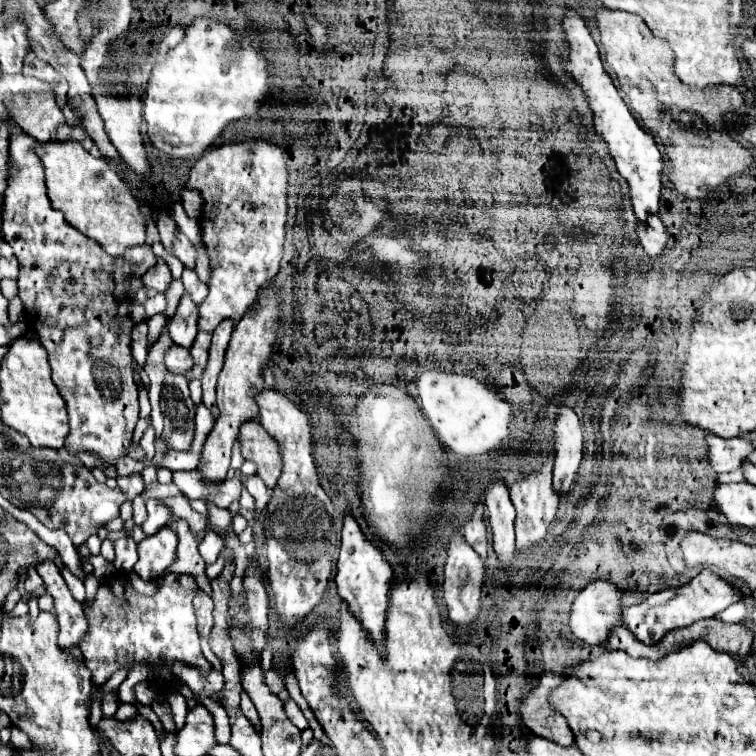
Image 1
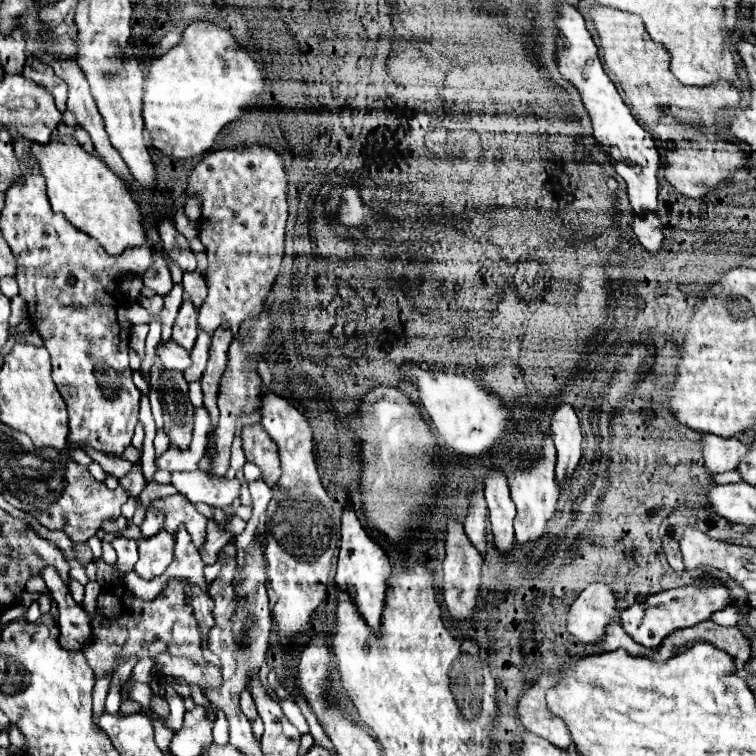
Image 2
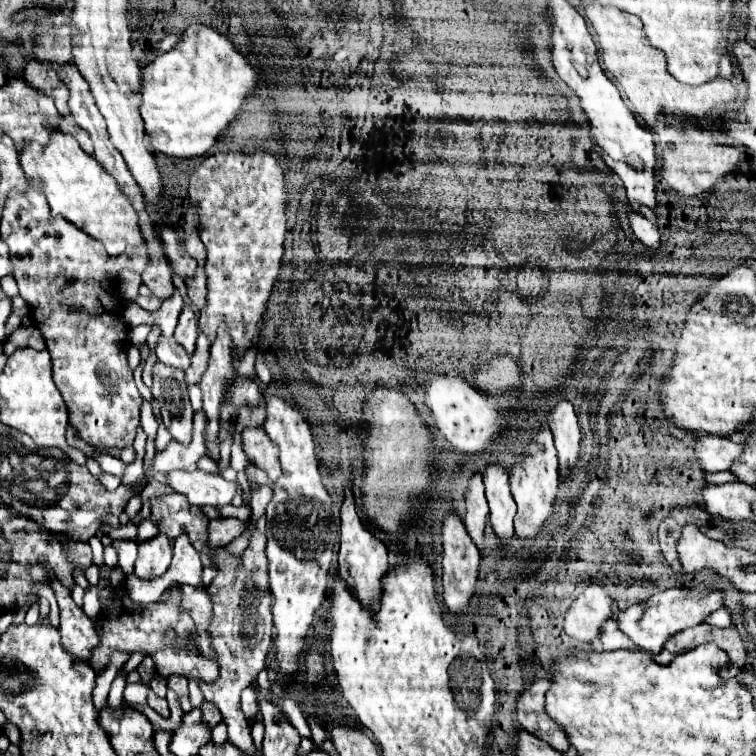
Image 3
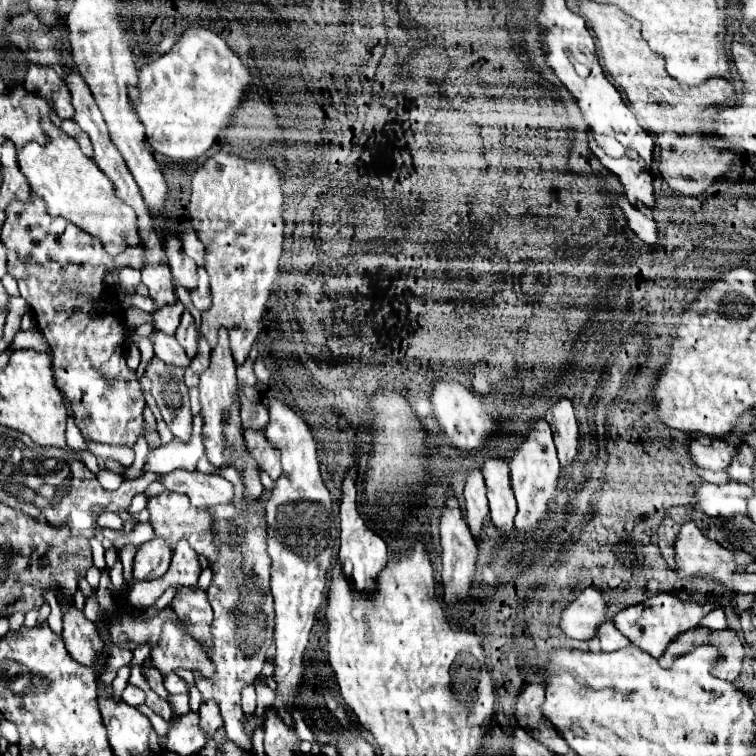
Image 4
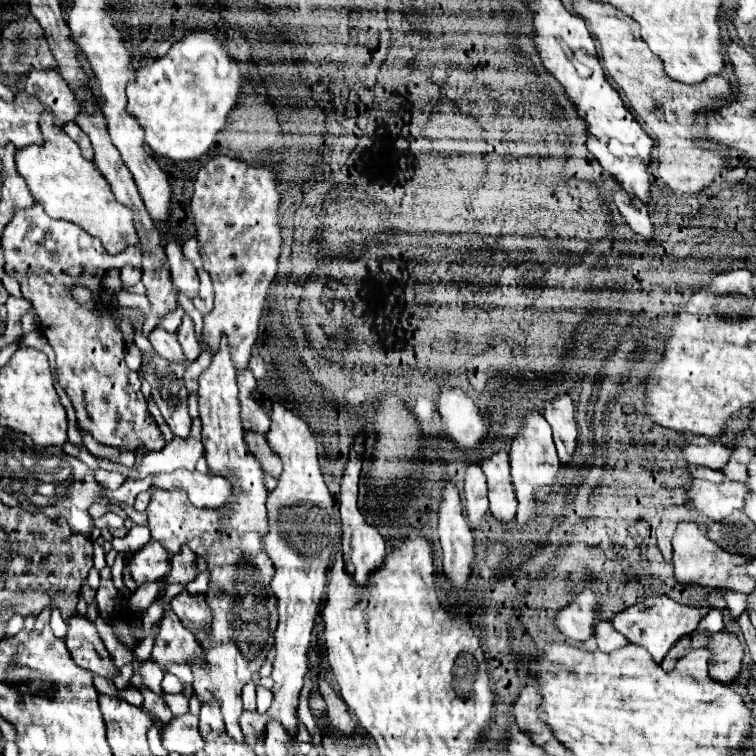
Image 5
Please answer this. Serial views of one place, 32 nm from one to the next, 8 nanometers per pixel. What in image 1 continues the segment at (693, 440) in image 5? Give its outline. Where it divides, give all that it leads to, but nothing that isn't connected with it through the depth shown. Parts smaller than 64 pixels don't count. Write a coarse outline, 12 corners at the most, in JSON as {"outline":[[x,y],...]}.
{"outline":[[708,434],[710,464],[722,472],[744,466],[744,456],[732,456],[724,438]]}

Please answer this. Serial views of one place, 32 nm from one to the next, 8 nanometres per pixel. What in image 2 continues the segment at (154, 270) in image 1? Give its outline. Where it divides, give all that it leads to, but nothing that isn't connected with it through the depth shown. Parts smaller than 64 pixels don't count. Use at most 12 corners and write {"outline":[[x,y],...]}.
{"outline":[[156,260],[144,274],[144,286],[164,296],[172,276],[164,260]]}

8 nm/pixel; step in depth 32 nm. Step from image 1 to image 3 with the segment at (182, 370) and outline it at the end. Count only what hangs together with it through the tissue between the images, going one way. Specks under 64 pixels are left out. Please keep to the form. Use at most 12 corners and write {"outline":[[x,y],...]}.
{"outline":[[160,336],[156,356],[162,364],[186,370],[190,356],[174,338]]}

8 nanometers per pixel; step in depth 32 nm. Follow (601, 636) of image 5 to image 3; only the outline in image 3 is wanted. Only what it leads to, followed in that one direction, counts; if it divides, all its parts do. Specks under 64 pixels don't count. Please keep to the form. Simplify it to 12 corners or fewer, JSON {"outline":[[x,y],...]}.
{"outline":[[616,620],[604,624],[604,650],[638,650],[618,628]]}

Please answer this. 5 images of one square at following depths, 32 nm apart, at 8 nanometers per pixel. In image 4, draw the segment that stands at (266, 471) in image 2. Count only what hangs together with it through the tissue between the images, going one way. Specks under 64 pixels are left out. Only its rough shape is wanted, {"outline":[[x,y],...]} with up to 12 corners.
{"outline":[[244,430],[248,454],[272,480],[282,474],[280,452],[262,430]]}

